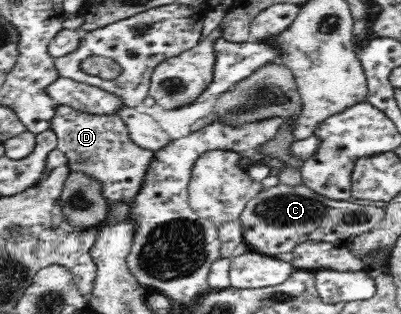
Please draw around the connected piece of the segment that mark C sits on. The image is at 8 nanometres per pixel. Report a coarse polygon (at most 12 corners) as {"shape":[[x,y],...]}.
{"shape":[[279,183],[247,202],[250,251],[348,247],[385,209]]}

